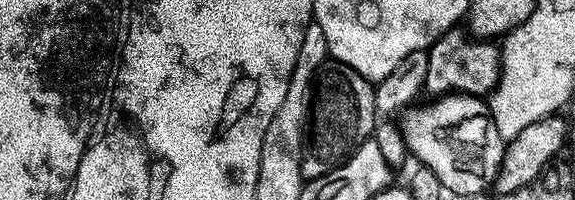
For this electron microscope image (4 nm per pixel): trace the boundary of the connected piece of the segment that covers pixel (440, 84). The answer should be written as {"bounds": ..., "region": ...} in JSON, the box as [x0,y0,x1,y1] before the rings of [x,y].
{"bounds":[425,27,502,99],"region":[[[458,27],[451,29],[428,50],[430,58],[425,92],[431,93],[431,98],[461,95],[486,99],[497,90],[502,79],[502,49],[489,40],[475,39],[469,32],[461,33],[460,30]]]}

